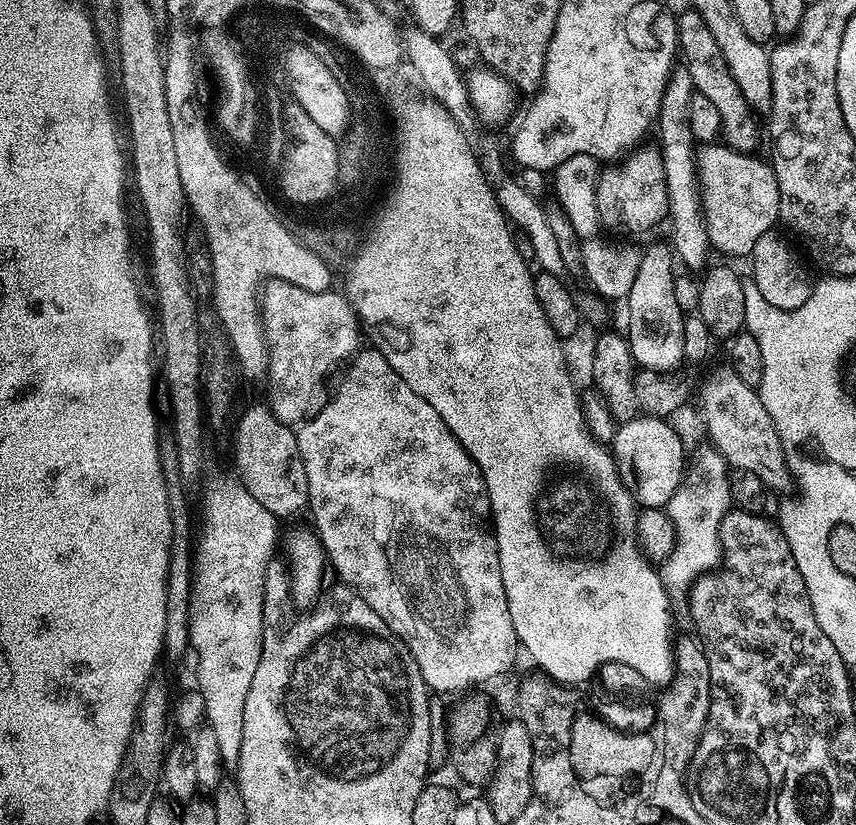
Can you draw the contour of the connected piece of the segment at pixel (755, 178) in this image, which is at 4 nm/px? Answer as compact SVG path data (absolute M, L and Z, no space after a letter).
M727 143L705 144L696 153L696 172L700 176L701 199L704 201L704 221L707 223L708 243L728 256L747 257L762 234L775 229L780 220L778 178L767 159L759 160L751 151L729 148Z

